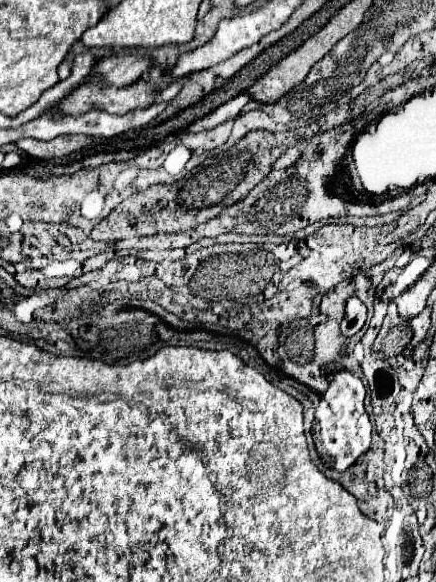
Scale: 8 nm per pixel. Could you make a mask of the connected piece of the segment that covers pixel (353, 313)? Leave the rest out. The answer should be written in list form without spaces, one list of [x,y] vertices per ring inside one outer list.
[[[351,296],[347,300],[347,306],[345,306],[345,316],[343,316],[343,322],[341,322],[341,334],[353,336],[355,332],[359,332],[363,328],[365,318],[367,318],[365,304],[359,298]]]

